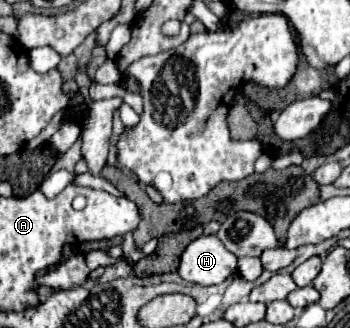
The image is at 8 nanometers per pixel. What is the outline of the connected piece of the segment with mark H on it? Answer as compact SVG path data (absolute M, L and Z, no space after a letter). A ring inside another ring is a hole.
M200 236L182 252L178 274L194 284L212 286L224 282L236 272L238 258L216 240L216 236Z

